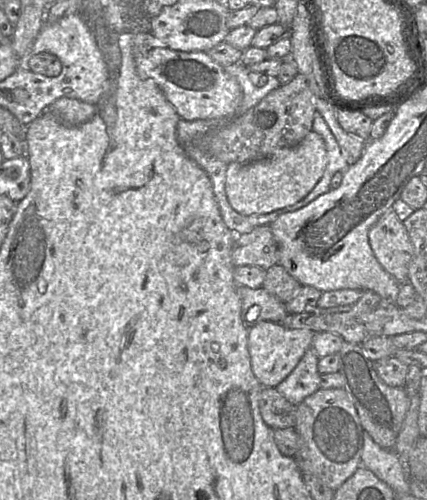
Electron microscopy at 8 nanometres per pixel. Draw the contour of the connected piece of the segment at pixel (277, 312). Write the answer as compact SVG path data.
M237 286L237 293L241 301L241 319L248 329L262 321L280 323L289 314L285 303L262 287Z

